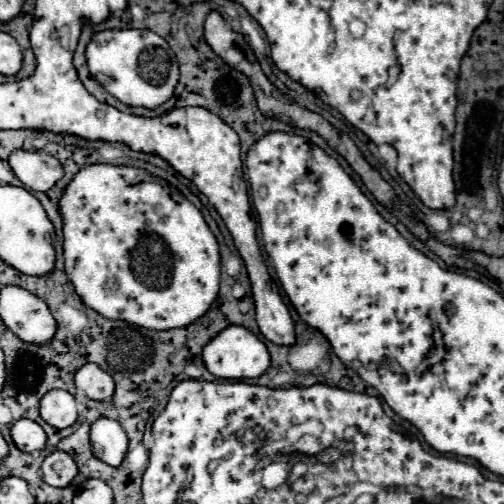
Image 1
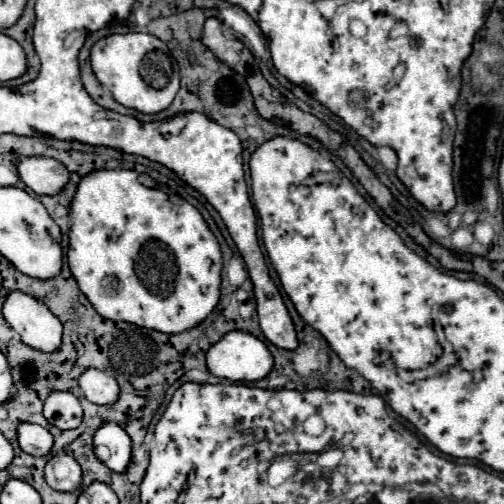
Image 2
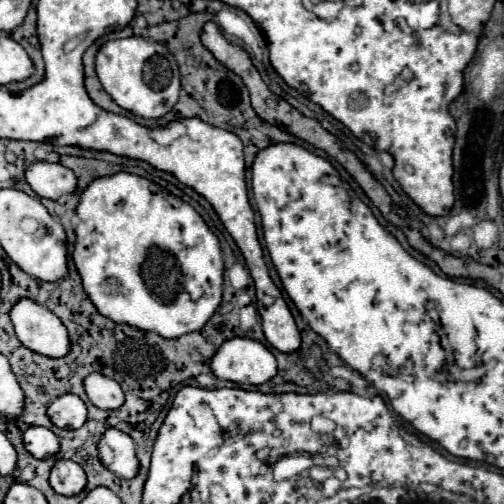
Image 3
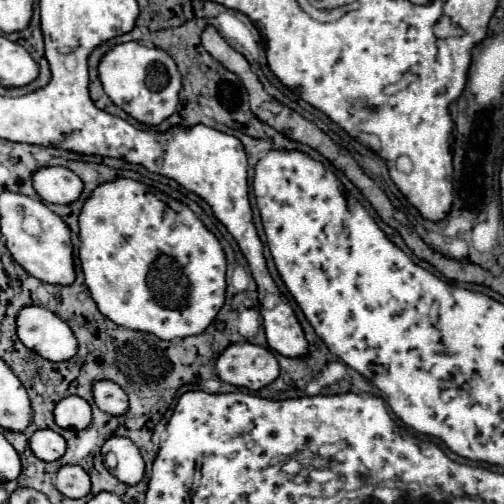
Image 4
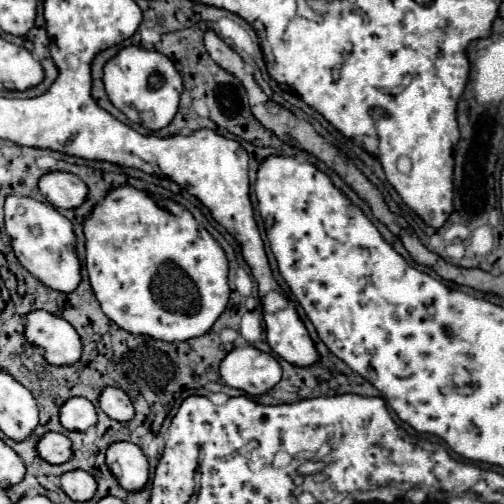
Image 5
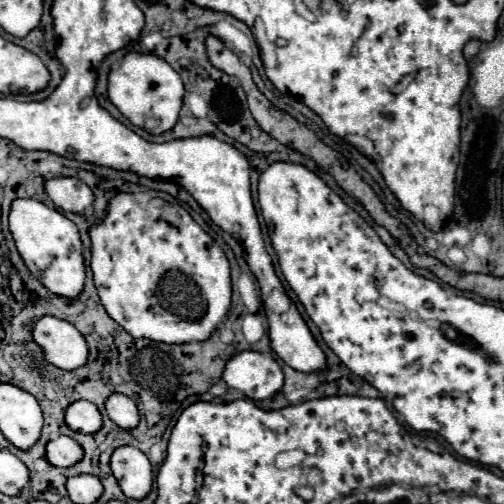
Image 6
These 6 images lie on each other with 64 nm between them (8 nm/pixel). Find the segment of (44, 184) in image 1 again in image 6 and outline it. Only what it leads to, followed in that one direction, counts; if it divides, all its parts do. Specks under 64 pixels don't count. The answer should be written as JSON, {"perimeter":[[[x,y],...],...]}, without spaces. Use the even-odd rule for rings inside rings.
{"perimeter":[[[52,178],[46,182],[46,192],[62,212],[84,214],[94,204],[94,192],[80,178]]]}

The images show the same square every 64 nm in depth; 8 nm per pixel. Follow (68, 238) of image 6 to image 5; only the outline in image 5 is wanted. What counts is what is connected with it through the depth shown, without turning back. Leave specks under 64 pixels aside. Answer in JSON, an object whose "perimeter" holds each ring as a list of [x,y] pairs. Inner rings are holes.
{"perimeter":[[[8,196],[4,204],[4,214],[6,232],[12,240],[12,248],[20,264],[48,288],[66,294],[74,292],[82,282],[82,264],[76,254],[76,236],[72,222],[64,218],[56,208],[24,196]]]}

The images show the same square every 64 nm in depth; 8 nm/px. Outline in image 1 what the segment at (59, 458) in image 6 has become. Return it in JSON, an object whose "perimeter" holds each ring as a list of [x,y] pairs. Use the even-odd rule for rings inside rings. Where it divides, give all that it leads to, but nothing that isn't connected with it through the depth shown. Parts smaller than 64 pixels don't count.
{"perimeter":[[[18,420],[16,424],[12,424],[12,438],[16,446],[24,452],[46,448],[46,432],[42,430],[40,424],[32,420]]]}

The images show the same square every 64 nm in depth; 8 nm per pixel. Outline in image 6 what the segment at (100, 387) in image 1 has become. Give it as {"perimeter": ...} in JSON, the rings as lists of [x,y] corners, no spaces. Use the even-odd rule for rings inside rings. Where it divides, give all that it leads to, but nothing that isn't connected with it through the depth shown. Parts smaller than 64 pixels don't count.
{"perimeter":[[[110,396],[106,400],[106,412],[110,420],[122,430],[132,430],[140,424],[138,408],[128,396]]]}

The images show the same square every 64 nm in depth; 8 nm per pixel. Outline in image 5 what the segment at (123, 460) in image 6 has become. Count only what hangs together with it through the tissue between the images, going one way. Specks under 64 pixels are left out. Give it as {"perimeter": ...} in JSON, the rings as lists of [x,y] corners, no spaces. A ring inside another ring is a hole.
{"perimeter":[[[112,444],[106,452],[106,464],[126,492],[140,492],[148,484],[150,466],[136,444]]]}

